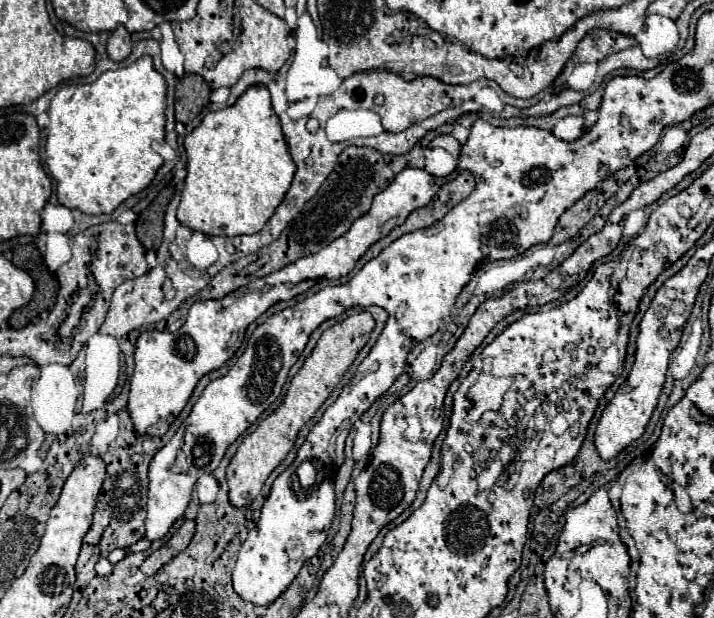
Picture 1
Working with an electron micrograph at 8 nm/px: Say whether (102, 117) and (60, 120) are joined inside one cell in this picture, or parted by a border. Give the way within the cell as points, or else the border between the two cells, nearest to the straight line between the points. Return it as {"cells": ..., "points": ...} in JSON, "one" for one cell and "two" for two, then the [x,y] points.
{"cells":"one","points":[[82,114]]}

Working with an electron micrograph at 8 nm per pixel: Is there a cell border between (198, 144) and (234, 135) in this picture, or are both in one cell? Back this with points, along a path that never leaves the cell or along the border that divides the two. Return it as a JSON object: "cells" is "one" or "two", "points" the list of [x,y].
{"cells":"one","points":[[213,133]]}

